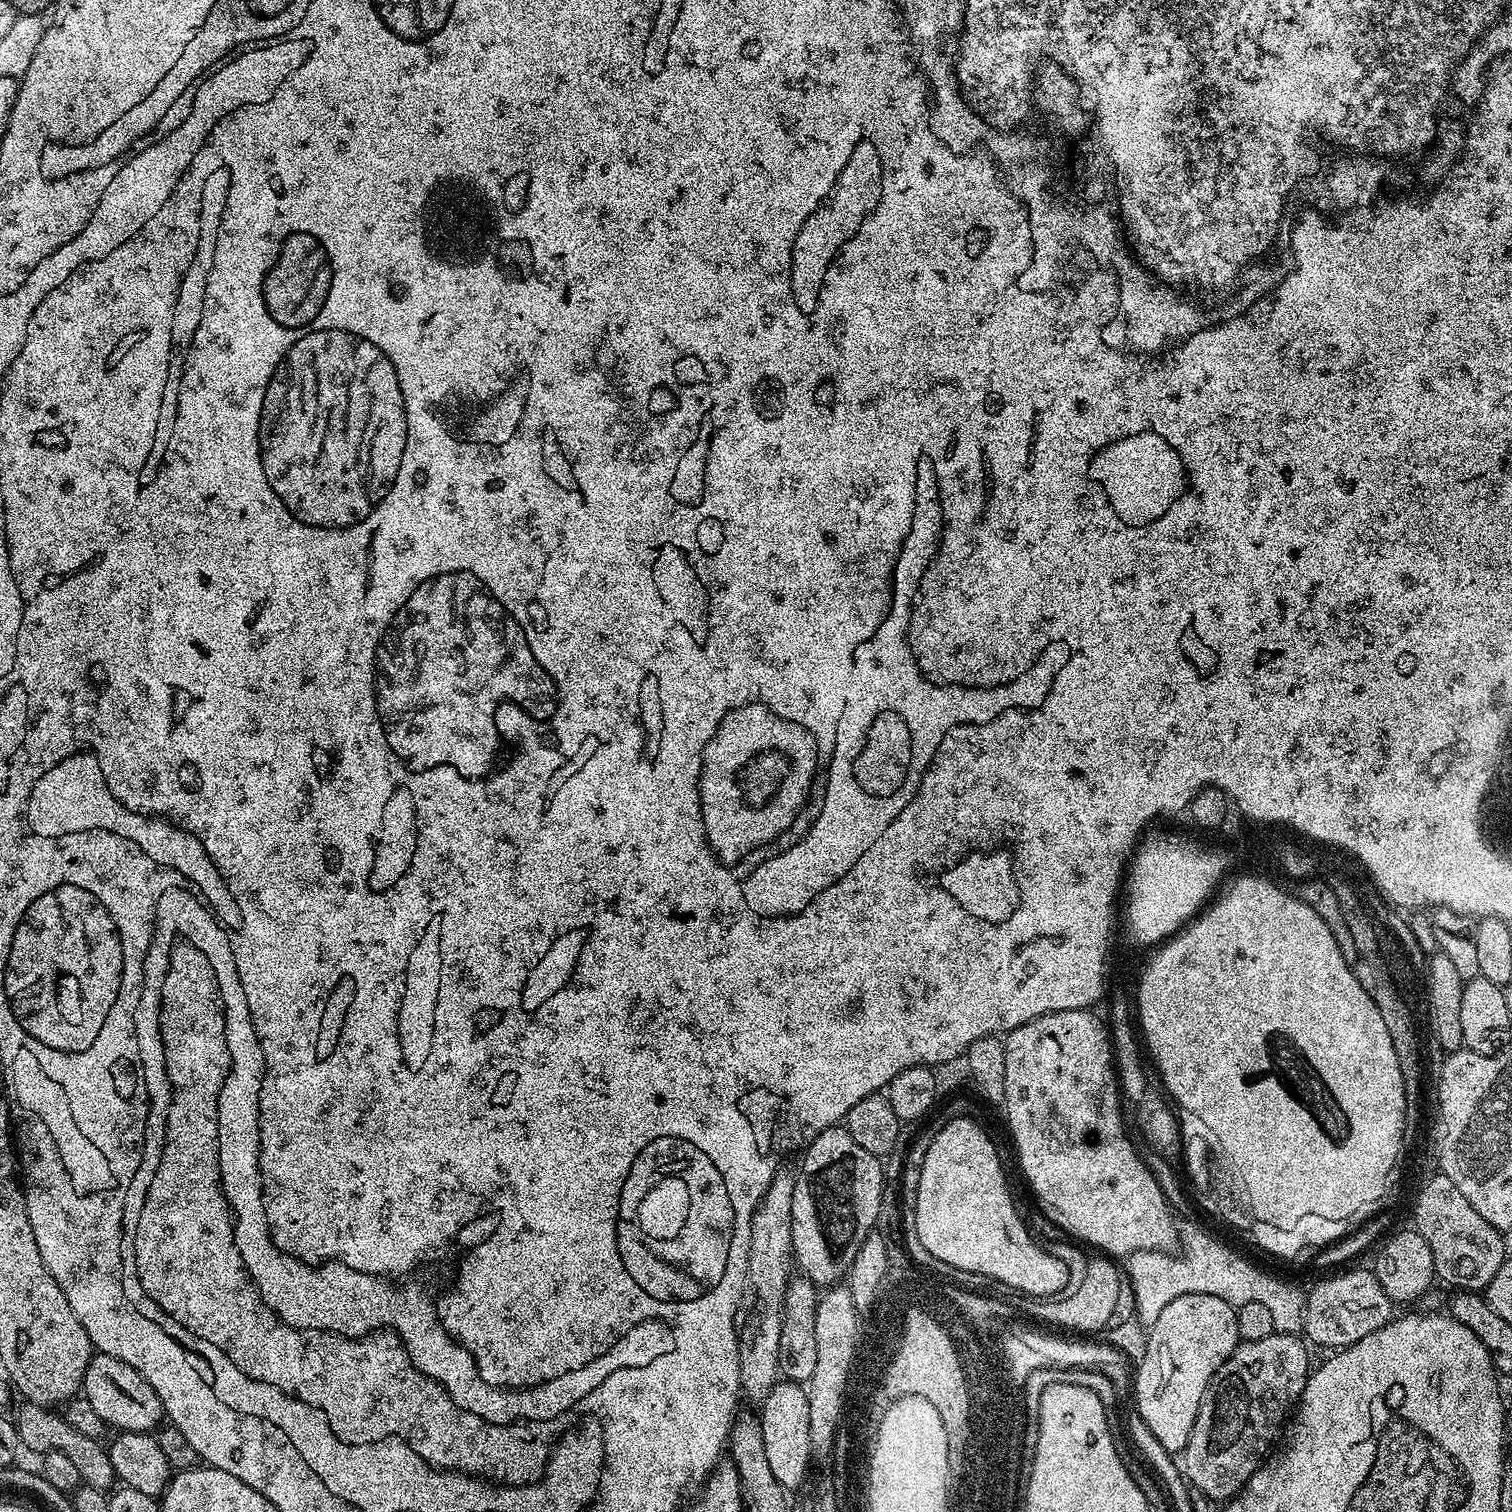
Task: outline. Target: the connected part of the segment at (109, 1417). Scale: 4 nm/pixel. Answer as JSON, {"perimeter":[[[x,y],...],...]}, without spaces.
{"perimeter":[[[93,1355],[92,1361],[86,1366],[82,1396],[83,1399],[90,1402],[94,1414],[105,1420],[109,1429],[112,1430],[151,1433],[153,1430],[159,1429],[165,1419],[164,1407],[158,1394],[154,1394],[154,1386],[150,1386],[150,1382],[146,1382],[146,1378],[142,1378],[142,1374],[138,1374],[138,1370],[134,1370],[134,1366],[126,1366],[126,1362],[122,1362],[118,1358]]]}

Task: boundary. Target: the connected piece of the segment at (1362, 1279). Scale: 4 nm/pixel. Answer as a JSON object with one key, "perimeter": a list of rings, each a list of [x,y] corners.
{"perimeter":[[[1356,1268],[1341,1276],[1330,1275],[1334,1274],[1325,1275],[1328,1277],[1318,1281],[1312,1292],[1310,1288],[1304,1301],[1302,1332],[1313,1345],[1316,1343],[1324,1348],[1332,1348],[1328,1350],[1348,1348],[1354,1342],[1366,1338],[1366,1334],[1374,1334],[1374,1330],[1386,1326],[1393,1319],[1394,1302],[1386,1290],[1382,1290],[1375,1271]]]}

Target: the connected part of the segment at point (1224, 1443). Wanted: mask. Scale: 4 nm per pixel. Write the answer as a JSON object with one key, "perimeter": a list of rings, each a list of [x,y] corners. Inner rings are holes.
{"perimeter":[[[1275,1331],[1270,1338],[1258,1338],[1258,1342],[1245,1340],[1237,1344],[1234,1354],[1222,1362],[1208,1383],[1198,1418],[1194,1418],[1194,1430],[1190,1430],[1190,1442],[1186,1442],[1182,1453],[1183,1475],[1191,1487],[1202,1490],[1202,1494],[1217,1502],[1227,1502],[1243,1490],[1245,1482],[1264,1463],[1290,1413],[1297,1407],[1310,1375],[1307,1347],[1309,1345],[1299,1335]]]}

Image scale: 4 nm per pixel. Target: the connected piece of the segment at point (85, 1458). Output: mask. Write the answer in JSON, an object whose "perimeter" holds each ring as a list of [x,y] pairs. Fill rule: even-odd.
{"perimeter":[[[24,1402],[21,1405],[20,1413],[14,1416],[14,1423],[20,1435],[21,1445],[27,1451],[29,1448],[37,1454],[45,1452],[66,1454],[66,1458],[70,1458],[70,1462],[74,1462],[74,1467],[78,1469],[81,1481],[89,1488],[108,1490],[117,1483],[114,1466],[110,1466],[110,1458],[101,1441],[86,1438],[86,1434],[74,1430],[74,1426],[70,1426],[70,1422],[66,1422],[59,1411],[43,1408],[41,1404]]]}

